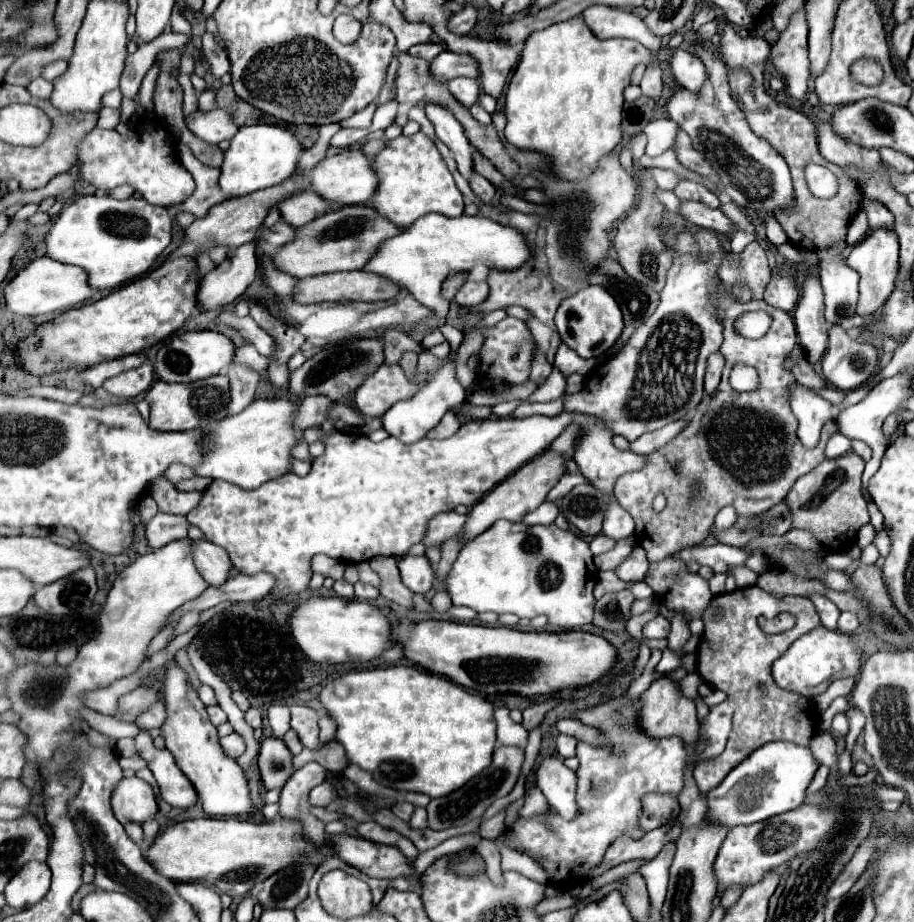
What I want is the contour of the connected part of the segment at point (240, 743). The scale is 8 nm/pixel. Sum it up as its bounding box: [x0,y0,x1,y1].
[220,732,246,758]

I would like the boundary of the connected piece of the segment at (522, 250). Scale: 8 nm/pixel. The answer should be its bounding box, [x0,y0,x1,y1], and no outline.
[362,214,528,349]

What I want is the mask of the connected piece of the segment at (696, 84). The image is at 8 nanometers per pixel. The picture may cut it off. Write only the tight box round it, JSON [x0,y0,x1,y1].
[666,48,706,92]

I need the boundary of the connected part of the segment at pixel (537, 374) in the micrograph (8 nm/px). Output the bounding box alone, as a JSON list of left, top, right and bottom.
[530,348,552,384]

